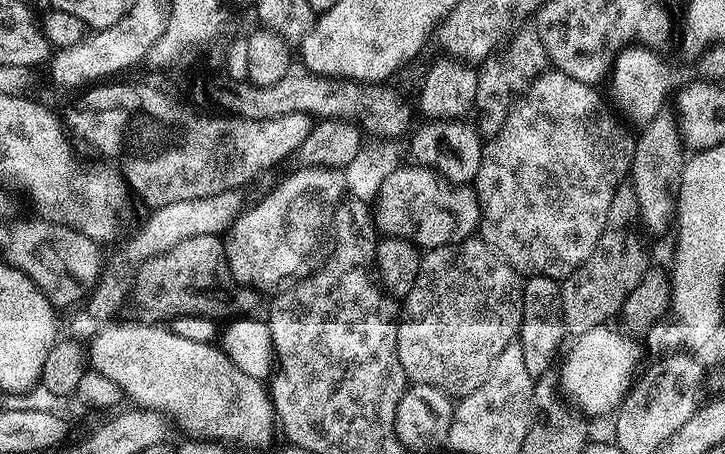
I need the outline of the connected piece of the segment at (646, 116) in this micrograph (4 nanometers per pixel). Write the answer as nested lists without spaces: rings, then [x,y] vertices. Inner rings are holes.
[[[635,44],[630,48],[624,48],[617,56],[610,73],[612,92],[621,108],[619,111],[622,114],[624,112],[638,126],[652,122],[665,109],[667,98],[669,101],[675,91],[691,83],[698,76],[695,65],[672,66],[658,55],[660,54],[655,49],[643,45]]]

